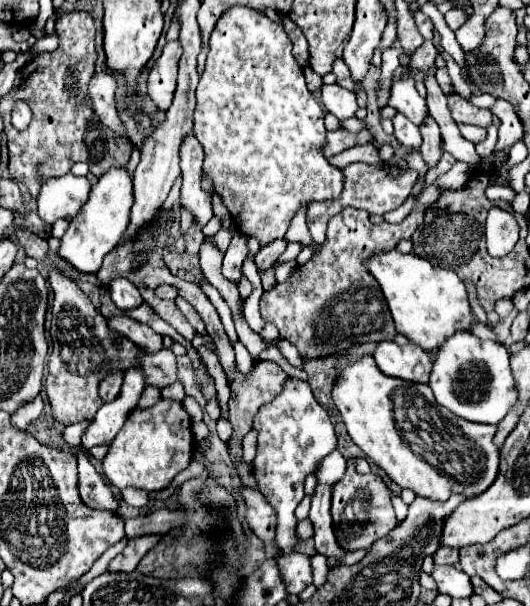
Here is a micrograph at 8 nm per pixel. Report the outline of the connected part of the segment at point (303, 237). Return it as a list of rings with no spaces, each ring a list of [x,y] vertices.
[[[301,206],[299,212],[295,214],[295,218],[291,220],[291,226],[285,234],[285,242],[291,244],[291,242],[299,242],[299,244],[310,246],[314,253],[318,250],[318,245],[311,238],[309,234],[309,228],[307,228],[307,222],[305,222],[305,214],[307,214],[307,206]]]

